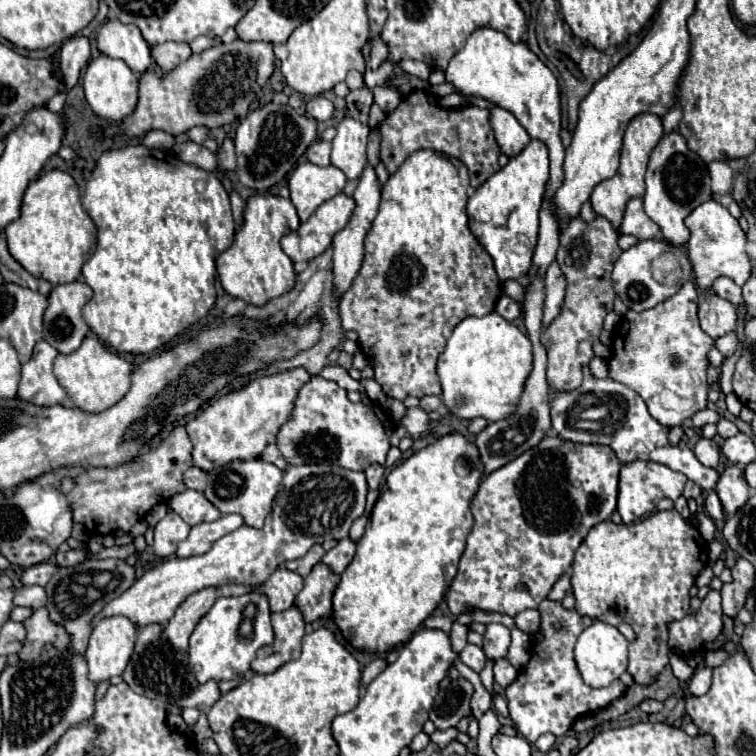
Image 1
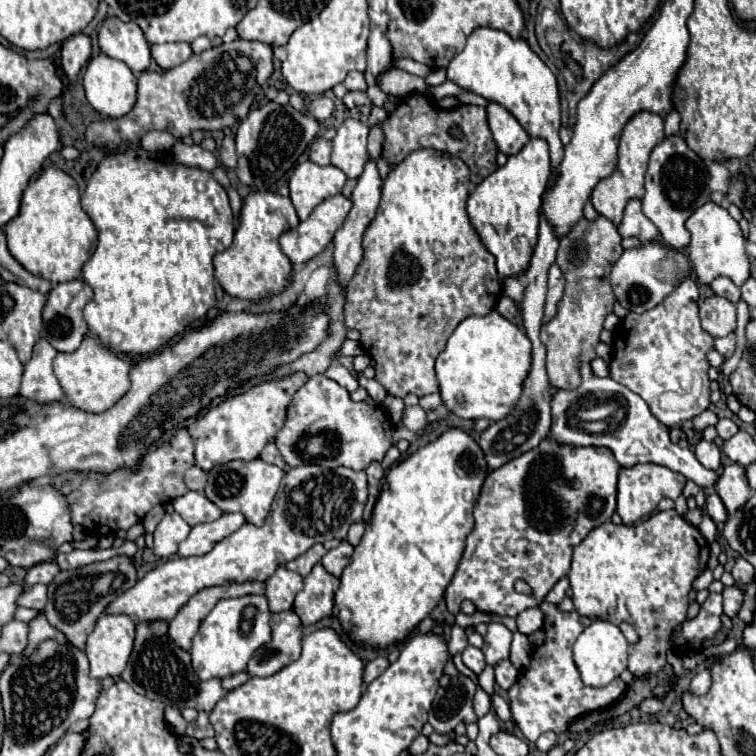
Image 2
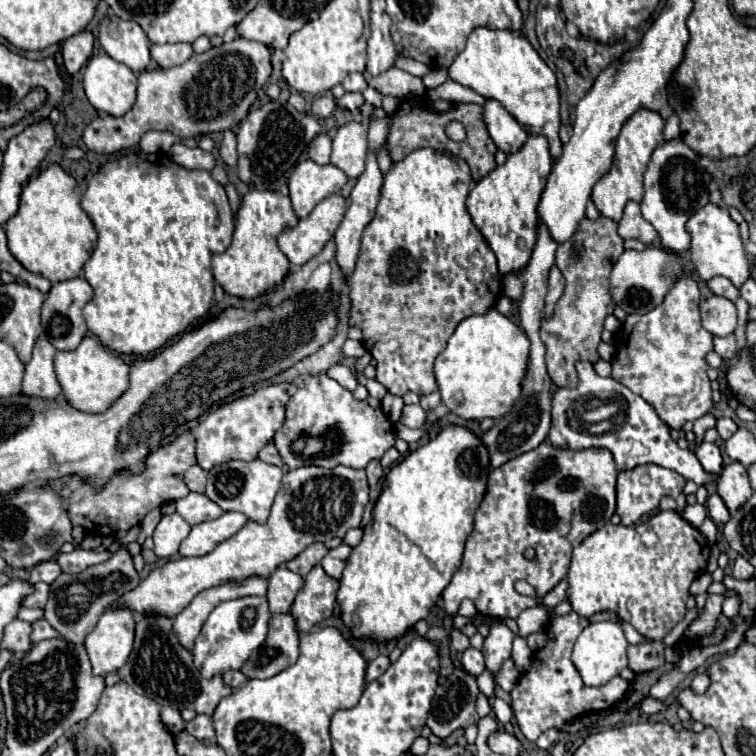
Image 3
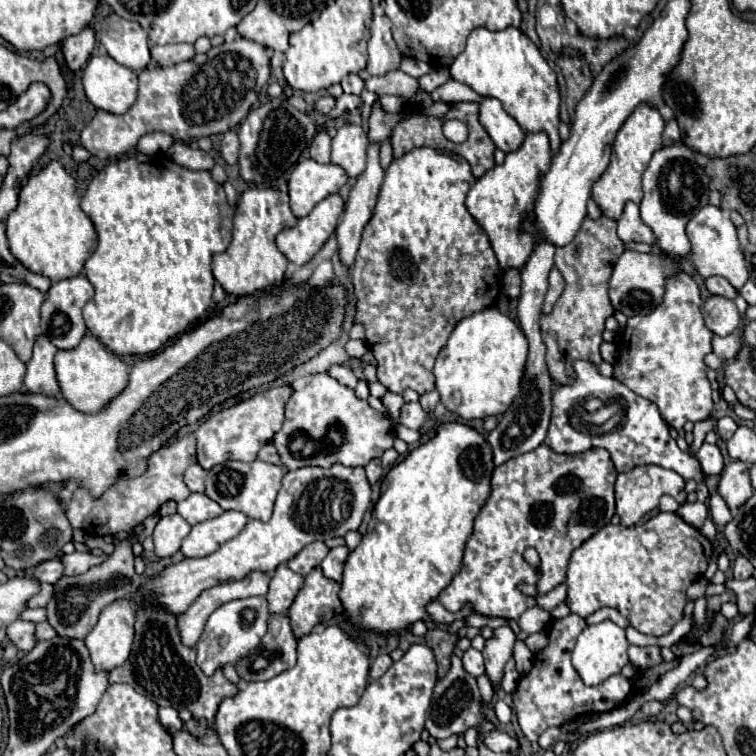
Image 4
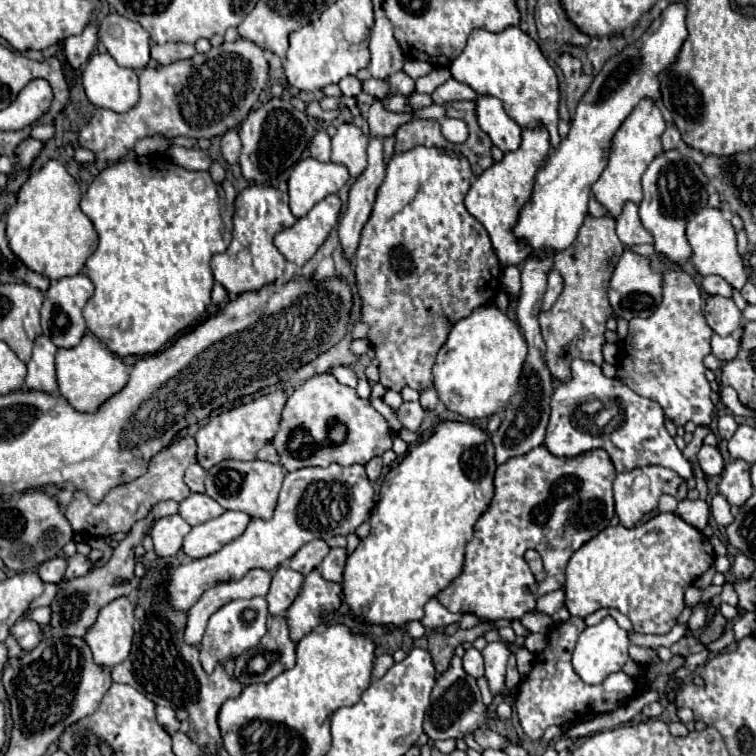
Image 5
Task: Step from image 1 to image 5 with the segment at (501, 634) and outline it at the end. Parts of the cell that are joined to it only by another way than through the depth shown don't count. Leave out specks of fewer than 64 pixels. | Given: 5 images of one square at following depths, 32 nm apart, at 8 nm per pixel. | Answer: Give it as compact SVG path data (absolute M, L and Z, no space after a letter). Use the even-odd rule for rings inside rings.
M490 642L482 650L482 656L484 656L484 666L486 666L484 678L488 680L492 696L502 694L506 688L504 678L506 678L506 662L510 656L510 648L504 642Z

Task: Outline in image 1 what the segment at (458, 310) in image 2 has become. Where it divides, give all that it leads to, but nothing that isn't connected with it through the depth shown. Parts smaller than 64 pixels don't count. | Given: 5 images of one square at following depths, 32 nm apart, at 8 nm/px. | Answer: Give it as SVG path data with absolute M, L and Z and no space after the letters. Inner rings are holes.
M416 150L412 152L402 166L390 174L388 182L382 186L382 202L378 208L378 216L374 218L366 238L364 238L364 262L358 272L358 276L352 280L352 286L346 290L342 302L340 302L340 314L342 314L342 326L344 330L354 330L358 332L358 344L362 354L372 362L374 372L376 372L376 382L384 388L386 396L404 400L406 396L416 396L422 398L426 394L440 394L440 380L436 376L436 360L440 352L444 352L444 344L448 342L448 336L452 334L452 328L464 320L464 316L486 316L488 312L494 310L500 294L502 294L502 282L494 270L492 256L480 246L480 242L474 238L468 226L468 214L466 214L466 202L468 202L468 188L470 188L470 178L468 178L468 168L458 160L450 160L448 156L442 156L434 150Z

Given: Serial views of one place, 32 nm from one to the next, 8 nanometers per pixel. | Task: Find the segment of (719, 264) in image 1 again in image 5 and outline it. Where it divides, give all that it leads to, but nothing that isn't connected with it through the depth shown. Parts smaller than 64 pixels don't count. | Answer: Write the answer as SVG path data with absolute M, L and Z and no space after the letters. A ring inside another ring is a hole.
M708 206L704 210L700 210L688 222L686 238L688 238L688 244L692 246L692 264L702 276L710 276L710 274L722 276L736 290L740 290L746 284L744 264L742 264L742 258L736 250L736 232L720 210L708 208Z

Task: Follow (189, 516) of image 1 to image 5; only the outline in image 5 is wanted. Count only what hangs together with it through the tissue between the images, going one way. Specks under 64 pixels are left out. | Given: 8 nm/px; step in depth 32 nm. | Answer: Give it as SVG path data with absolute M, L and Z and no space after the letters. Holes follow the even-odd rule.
M190 494L186 500L180 502L178 514L190 526L198 526L198 524L204 524L204 522L224 514L224 508L216 500L212 500L208 494Z

